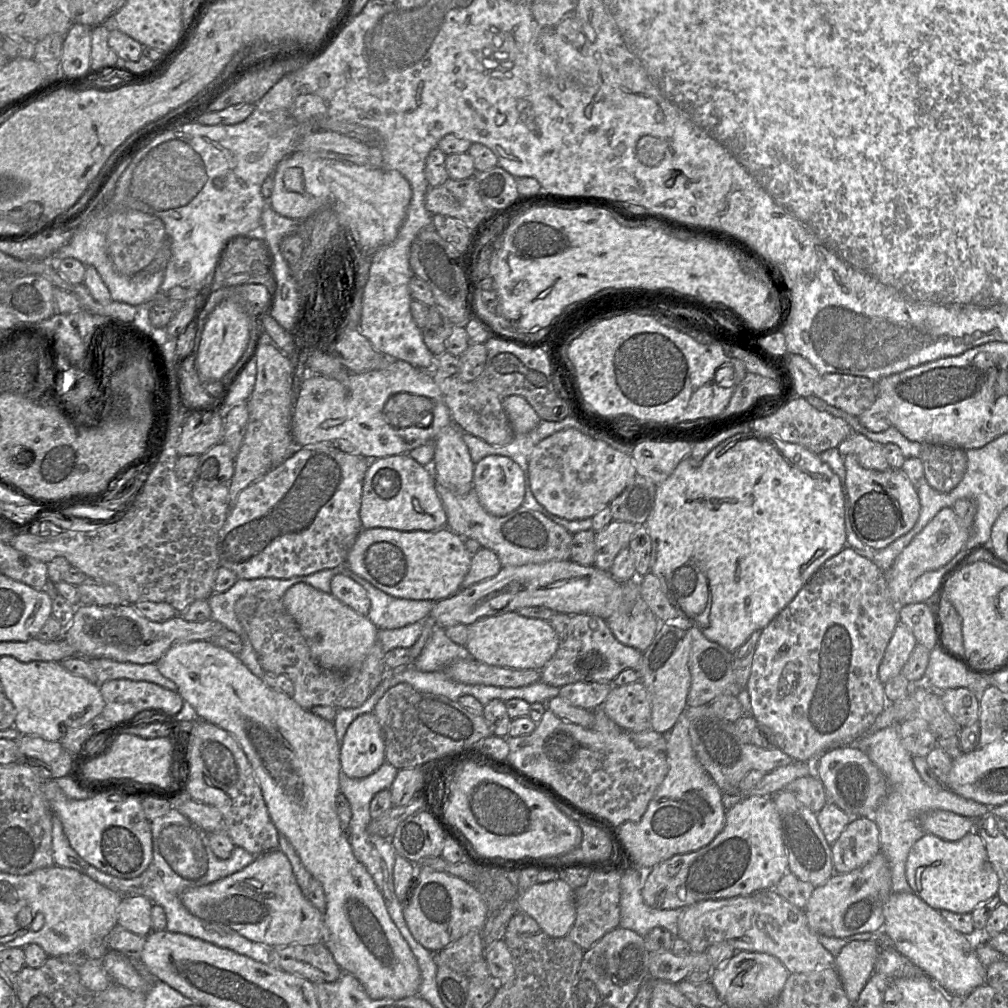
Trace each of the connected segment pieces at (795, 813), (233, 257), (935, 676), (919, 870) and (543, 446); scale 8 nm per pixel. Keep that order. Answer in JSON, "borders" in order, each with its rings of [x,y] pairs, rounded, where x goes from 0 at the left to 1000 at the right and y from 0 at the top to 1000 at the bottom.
{"borders":[[[[775,784],[766,790],[775,814],[777,836],[782,853],[782,864],[792,872],[803,875],[809,881],[817,877],[826,867],[824,839],[820,836],[811,814],[811,808],[806,806],[789,790]]],[[[239,233],[228,237],[217,257],[208,282],[208,289],[213,290],[224,284],[238,282],[262,283],[269,294],[274,290],[274,278],[271,273],[271,256],[266,243],[258,233]]],[[[933,643],[923,646],[917,676],[924,683],[934,687],[941,683],[960,682],[964,672],[966,670],[957,660],[939,651]]],[[[967,823],[950,834],[939,834],[919,826],[902,844],[899,870],[904,883],[922,899],[929,903],[940,903],[951,907],[963,906],[968,900],[988,889],[991,882],[991,871],[980,853],[977,836]]],[[[571,426],[555,428],[532,441],[525,455],[524,467],[532,496],[545,508],[563,516],[587,514],[605,501],[632,471],[625,450]]]]}

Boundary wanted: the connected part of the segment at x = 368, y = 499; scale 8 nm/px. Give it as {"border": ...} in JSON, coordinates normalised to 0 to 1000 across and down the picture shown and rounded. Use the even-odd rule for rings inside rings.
{"border":[[[405,450],[367,457],[359,484],[357,515],[360,525],[429,528],[443,523],[443,509],[433,487],[433,476],[427,463],[419,462]]]}

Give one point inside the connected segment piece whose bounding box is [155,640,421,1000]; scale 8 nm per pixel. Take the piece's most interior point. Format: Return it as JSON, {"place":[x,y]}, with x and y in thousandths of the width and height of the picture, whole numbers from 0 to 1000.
{"place":[292,748]}

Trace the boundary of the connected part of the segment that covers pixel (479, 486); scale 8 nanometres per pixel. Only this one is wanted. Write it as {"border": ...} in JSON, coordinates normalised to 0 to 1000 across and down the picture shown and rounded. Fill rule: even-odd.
{"border":[[[484,451],[470,462],[469,486],[484,509],[499,513],[519,501],[520,469],[507,454]]]}

